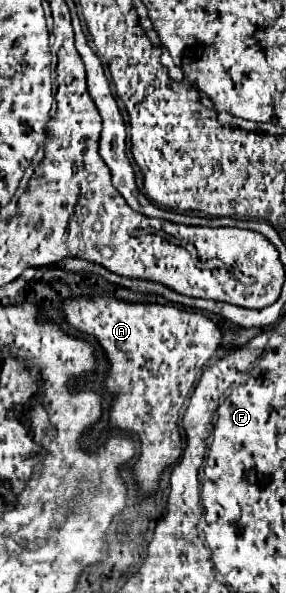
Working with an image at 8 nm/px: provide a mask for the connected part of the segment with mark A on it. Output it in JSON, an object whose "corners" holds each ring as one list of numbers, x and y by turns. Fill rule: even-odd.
{"corners":[[81,297,81,299,75,299,75,301,65,301,65,303,63,303,63,313,67,315,67,321,69,321,75,329,79,329,79,331,83,331,83,333,95,335,97,341,101,343,101,347,103,347,109,363,111,363,111,371,109,371,109,377,107,377,107,381,105,381,105,387,115,395,115,403,113,403,113,407,111,407,111,425,115,425,117,429,121,429,121,431,125,431,125,433,137,435,137,439,139,439,139,443,141,443,141,455,139,455,139,459,137,459,137,463,135,463,135,477,137,477,137,483,141,485,141,493,143,493,143,495,155,491,161,471,163,471,169,463,175,463,175,461,181,457,181,451,183,451,183,449,181,449,181,433,179,433,179,425,177,425,177,421,179,421,179,411,183,409,185,399,187,399,189,391,193,389,193,385,195,385,195,381,197,381,199,369,207,363,207,359,209,359,209,357,217,351,217,347,219,347,221,333,219,333,217,325,215,325,213,321,209,321,209,319,207,319,205,315,201,315,201,313,185,311,185,309,175,307,175,305,157,305,157,303,153,303,153,305,139,305,139,303,137,303,137,305,135,305,135,303,117,301,117,299,113,299,113,297,93,297,93,299]]}

